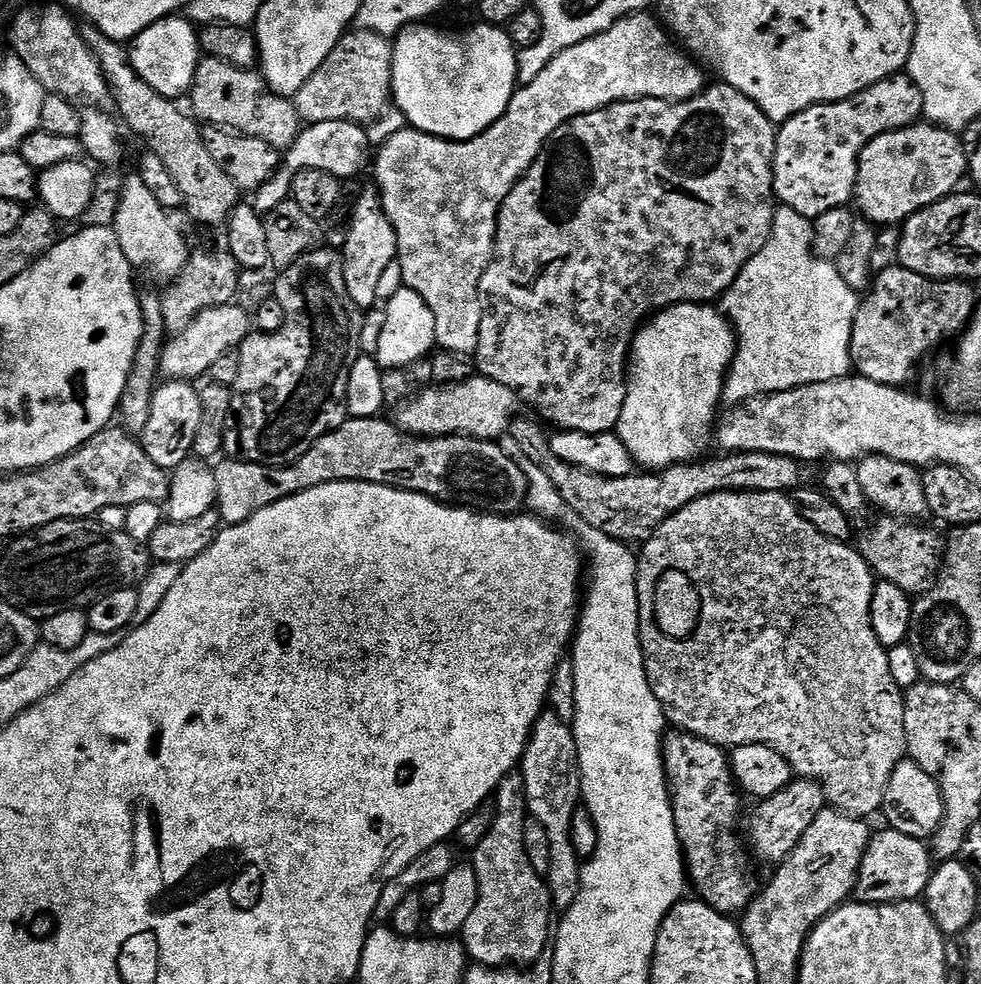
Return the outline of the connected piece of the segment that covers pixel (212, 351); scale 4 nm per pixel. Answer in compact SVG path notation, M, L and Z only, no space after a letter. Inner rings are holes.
M239 303L214 306L210 310L202 310L186 330L175 333L165 343L160 355L160 375L170 380L199 381L199 376L207 377L212 371L214 362L222 358L222 354L235 352L241 342L250 335L250 312Z

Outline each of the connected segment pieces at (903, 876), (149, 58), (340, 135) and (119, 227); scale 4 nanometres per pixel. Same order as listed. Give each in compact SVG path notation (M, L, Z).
M885 827L883 831L877 831L868 841L868 849L856 875L855 899L862 904L898 904L901 900L919 901L930 882L934 867L934 857L929 845L923 840L910 838L910 834L902 834L893 828Z
M180 14L163 16L131 40L128 53L134 70L138 70L138 78L142 78L146 86L154 86L167 100L179 101L180 96L187 97L191 93L194 70L202 59L198 28L191 20Z
M342 120L340 122L320 122L307 125L301 129L298 138L292 143L281 161L281 167L275 176L255 189L252 205L256 213L267 215L275 206L289 199L292 191L292 179L304 169L325 170L341 180L347 180L358 175L369 165L372 145L369 142L368 131L361 125Z
M132 174L132 177L123 181L120 189L120 205L118 206L118 214L116 215L116 223L114 231L116 233L116 241L118 246L122 246L122 254L126 254L126 258L132 263L133 269L149 272L156 280L164 280L163 282L171 282L176 279L176 275L180 273L186 266L190 255L190 247L184 241L184 232L171 220L169 209L163 208L158 202L158 198L154 198L154 194L150 194L150 189L146 187L146 182L142 182L142 178L138 174Z

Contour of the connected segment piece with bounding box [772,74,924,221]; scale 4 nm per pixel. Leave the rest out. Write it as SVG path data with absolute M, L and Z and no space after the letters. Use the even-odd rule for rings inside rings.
M897 74L862 90L848 100L815 104L805 112L791 116L779 125L776 133L776 153L772 163L772 191L775 199L785 208L798 210L798 214L810 221L815 221L816 217L835 208L851 205L856 195L858 162L865 146L883 132L893 132L917 123L923 115L922 90L918 90L918 86L907 74Z

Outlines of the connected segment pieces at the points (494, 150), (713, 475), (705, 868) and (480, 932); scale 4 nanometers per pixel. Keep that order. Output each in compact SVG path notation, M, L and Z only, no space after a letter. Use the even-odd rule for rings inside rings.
M647 11L633 12L614 22L610 30L594 34L594 38L578 42L578 46L562 50L562 54L555 56L550 66L534 78L534 82L520 84L502 118L474 138L443 140L409 126L379 145L374 156L374 184L386 218L390 218L396 231L396 260L402 270L403 287L422 294L430 314L434 314L436 342L443 351L456 352L465 358L475 353L484 313L480 279L492 259L500 207L524 171L543 152L544 143L550 134L554 134L554 130L558 130L558 126L575 116L619 104L622 100L691 100L704 91L705 69L669 35L665 25L655 15L648 15L652 14Z
M517 418L512 422L510 437L512 436L517 450L521 452L519 455L528 464L542 469L550 478L550 482L558 486L558 494L562 494L566 506L570 506L570 510L574 510L574 514L578 514L582 522L629 546L636 546L648 540L656 533L658 526L666 522L666 518L678 514L678 510L690 506L690 502L706 498L706 494L719 492L788 494L805 483L805 465L801 461L789 456L771 456L765 452L720 454L717 460L701 458L686 464L676 464L672 468L659 469L658 474L652 470L644 470L639 473L641 476L639 474L599 476L597 472L582 470L570 462L562 462L562 458L554 454L549 433L544 433L545 425L539 419L536 420Z
M672 730L663 737L664 775L668 778L668 786L672 798L674 826L680 839L680 847L684 853L687 875L696 883L699 899L714 910L725 914L743 913L758 895L758 884L748 869L748 856L740 849L740 840L736 837L736 827L740 824L741 793L734 783L730 756L725 749L716 744L706 742L688 732Z
M519 771L502 778L494 801L497 817L470 857L478 878L478 903L474 914L466 918L462 943L469 957L485 968L531 966L549 947L554 932L554 909L547 879L538 875L534 866L530 866L530 858L526 858L522 830L530 817Z

